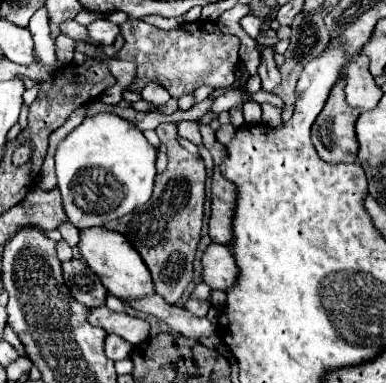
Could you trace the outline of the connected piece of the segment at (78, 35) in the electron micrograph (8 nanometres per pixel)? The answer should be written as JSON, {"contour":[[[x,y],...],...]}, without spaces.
{"contour":[[[67,21],[67,23],[61,23],[59,25],[61,33],[71,37],[73,41],[83,41],[87,45],[95,45],[91,39],[89,39],[89,33],[87,33],[87,27],[85,25],[79,25],[77,21]]]}

